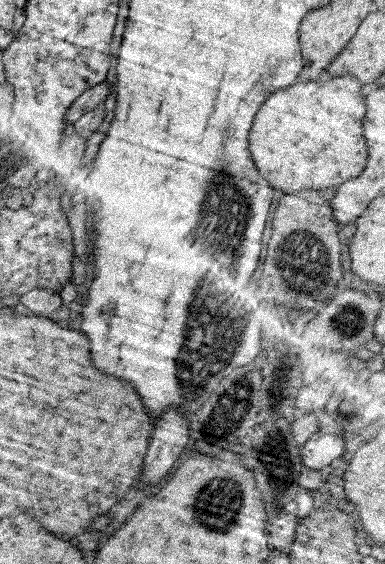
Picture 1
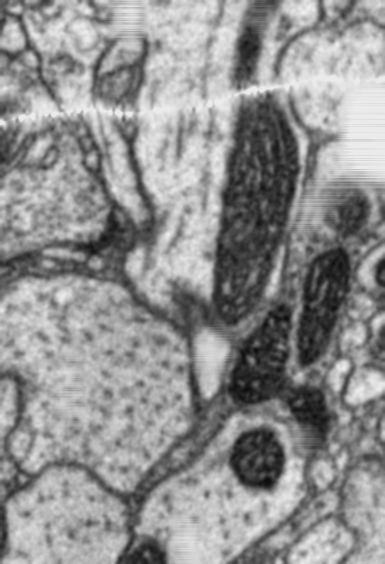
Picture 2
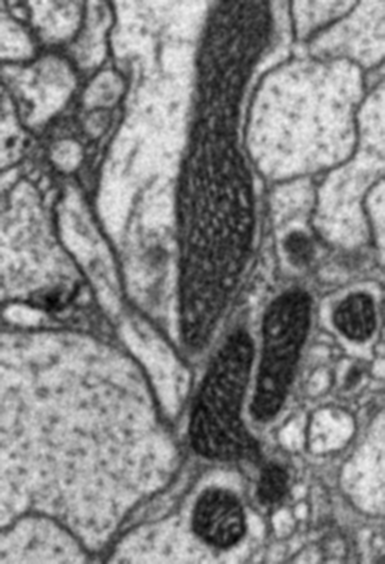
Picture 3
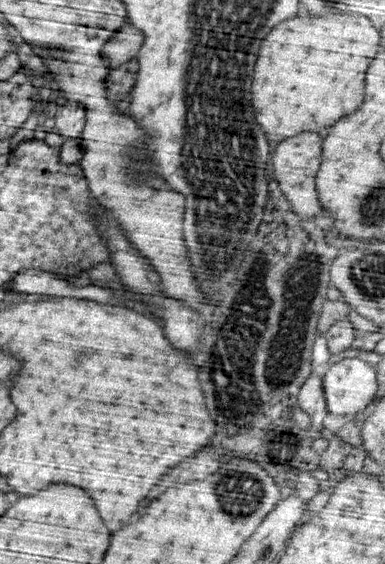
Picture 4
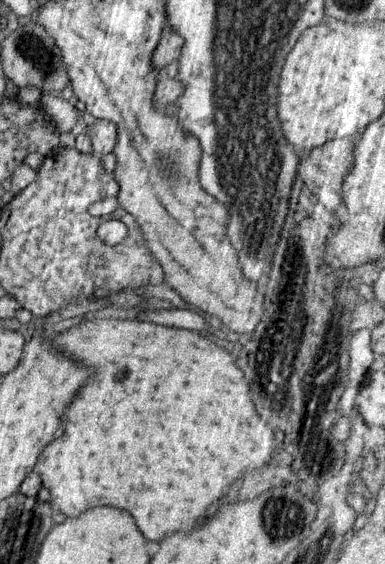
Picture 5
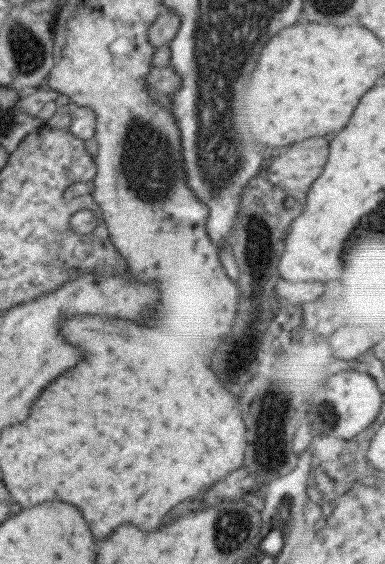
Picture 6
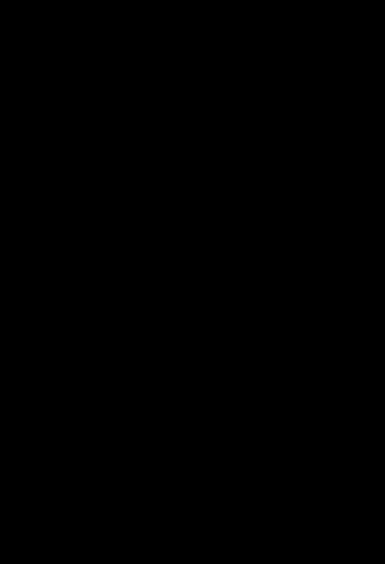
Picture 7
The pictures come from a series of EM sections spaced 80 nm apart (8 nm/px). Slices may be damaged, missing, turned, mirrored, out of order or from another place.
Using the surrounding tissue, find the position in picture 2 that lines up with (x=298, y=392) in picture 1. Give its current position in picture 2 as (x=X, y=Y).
(x=331, y=331)

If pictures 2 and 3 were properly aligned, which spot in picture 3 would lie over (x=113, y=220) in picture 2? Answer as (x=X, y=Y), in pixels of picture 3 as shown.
(x=71, y=267)

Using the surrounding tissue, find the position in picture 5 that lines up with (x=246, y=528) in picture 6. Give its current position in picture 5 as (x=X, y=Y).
(x=294, y=527)

